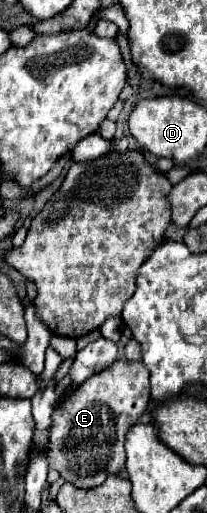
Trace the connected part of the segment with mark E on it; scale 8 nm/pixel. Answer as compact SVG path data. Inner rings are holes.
M121 359L101 371L99 375L89 377L85 383L69 389L53 411L53 423L47 431L47 447L39 451L31 445L29 459L25 463L23 475L29 469L29 463L43 455L49 463L49 469L57 469L59 475L73 483L79 489L95 489L105 483L107 477L119 475L125 467L125 435L127 429L139 421L149 403L149 373L141 361L129 363Z

